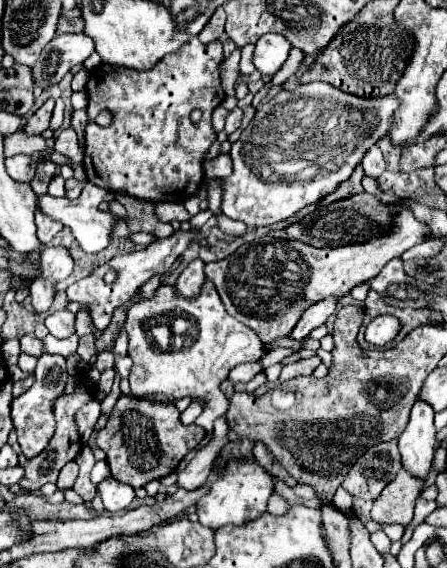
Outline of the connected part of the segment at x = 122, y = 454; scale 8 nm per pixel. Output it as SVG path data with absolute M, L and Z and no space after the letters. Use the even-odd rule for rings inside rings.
M121 396L113 406L109 422L99 430L97 444L107 454L111 476L119 482L133 486L135 490L151 480L159 480L179 466L183 456L199 446L205 438L205 430L197 424L185 426L179 418L175 404L149 402L135 396Z

